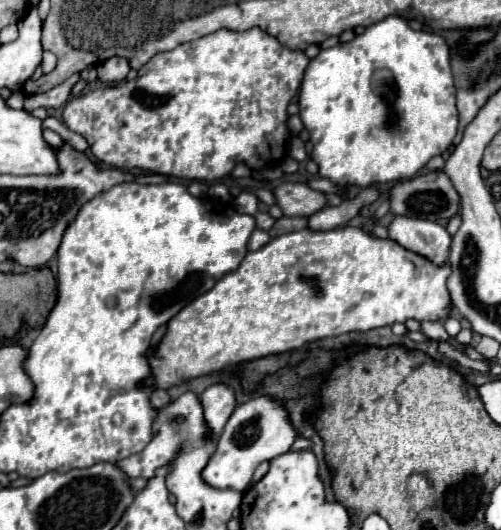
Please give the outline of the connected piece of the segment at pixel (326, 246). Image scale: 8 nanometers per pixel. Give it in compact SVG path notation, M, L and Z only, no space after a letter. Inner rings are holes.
M350 225L330 231L302 229L284 233L262 249L248 251L236 271L226 273L210 291L194 299L168 321L160 343L146 351L150 375L138 387L170 389L238 363L300 349L306 343L322 337L334 337L350 331L368 331L382 325L392 325L396 321L444 321L448 317L450 303L446 289L448 275L450 265L436 267L424 257L402 249L392 239L370 237L362 229ZM306 277L318 281L324 293L322 297L316 297L312 285L306 283Z

